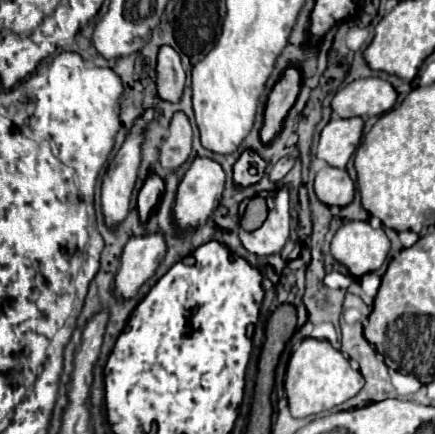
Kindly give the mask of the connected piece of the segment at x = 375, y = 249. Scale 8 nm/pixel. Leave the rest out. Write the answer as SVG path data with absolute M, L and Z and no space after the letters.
M348 221L336 231L330 251L354 277L362 277L382 267L390 251L390 239L382 227L374 229L368 221Z

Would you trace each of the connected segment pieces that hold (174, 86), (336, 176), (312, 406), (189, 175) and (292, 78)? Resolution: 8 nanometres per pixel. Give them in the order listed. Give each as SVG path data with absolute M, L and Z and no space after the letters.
M162 45L158 53L158 85L156 93L158 97L176 103L182 95L184 83L186 83L186 71L182 67L180 55L174 47Z
M330 165L316 173L314 191L322 203L328 207L344 207L354 199L354 183L346 169L334 169Z
M304 339L288 361L284 387L292 417L308 417L352 399L364 387L364 377L360 375L360 371L354 371L348 359L328 341Z
M196 157L192 161L190 169L186 171L186 175L178 187L178 195L176 195L174 221L176 221L178 229L192 229L192 227L206 223L210 213L220 205L222 191L224 191L224 179L226 179L226 173L218 161L208 159L208 157Z
M288 67L284 77L276 83L276 87L268 97L266 121L260 131L262 143L270 143L280 133L284 117L288 115L290 107L296 103L298 93L300 93L300 71L296 67Z

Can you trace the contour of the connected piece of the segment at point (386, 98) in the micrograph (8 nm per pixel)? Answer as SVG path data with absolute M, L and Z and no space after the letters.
M366 77L348 83L332 99L338 117L374 117L390 111L396 103L396 89L380 77Z

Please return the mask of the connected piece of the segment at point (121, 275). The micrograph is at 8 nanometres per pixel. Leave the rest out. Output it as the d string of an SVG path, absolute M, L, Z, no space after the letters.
M162 231L130 237L122 251L120 271L116 275L116 293L130 299L136 295L140 285L150 279L166 255L166 241Z

